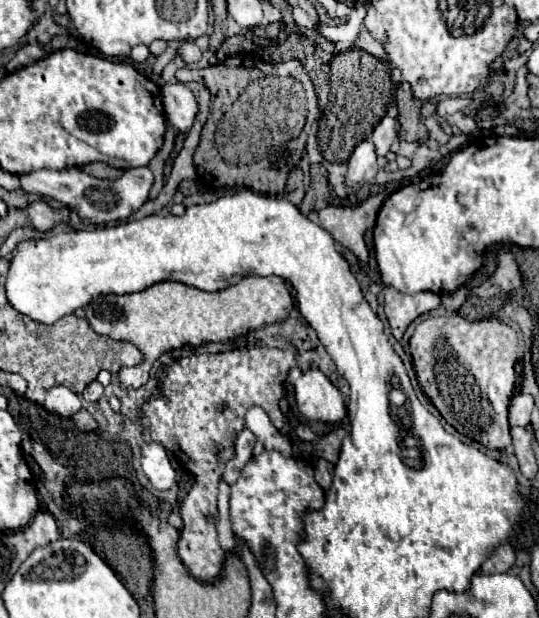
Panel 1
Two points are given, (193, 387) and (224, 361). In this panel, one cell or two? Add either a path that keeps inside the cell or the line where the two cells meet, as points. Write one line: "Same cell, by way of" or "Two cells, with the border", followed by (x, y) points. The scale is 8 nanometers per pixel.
Same cell, by way of (209, 380), (218, 375)

